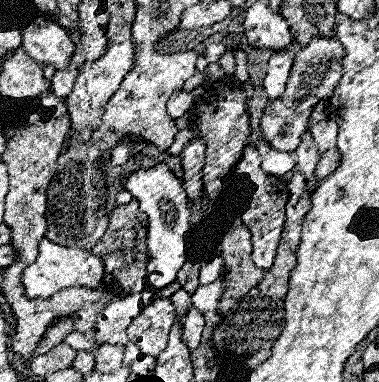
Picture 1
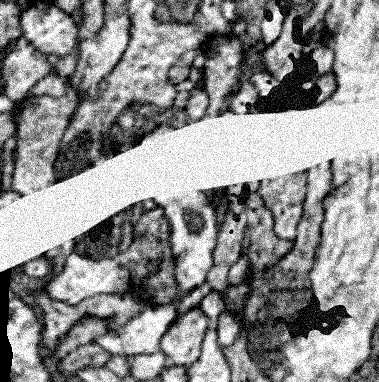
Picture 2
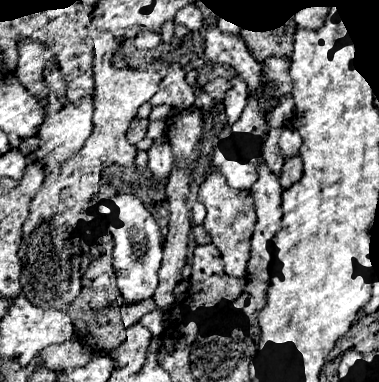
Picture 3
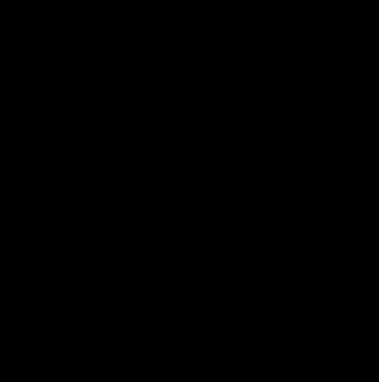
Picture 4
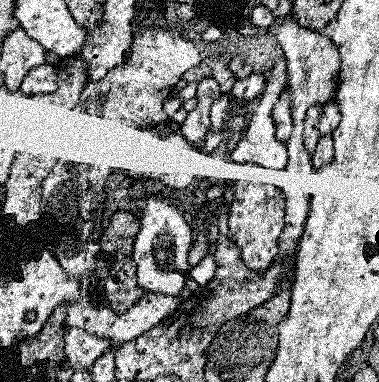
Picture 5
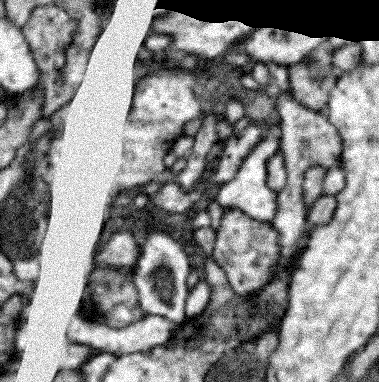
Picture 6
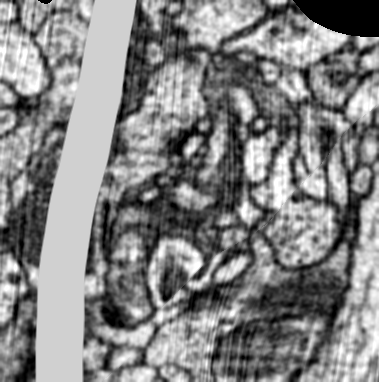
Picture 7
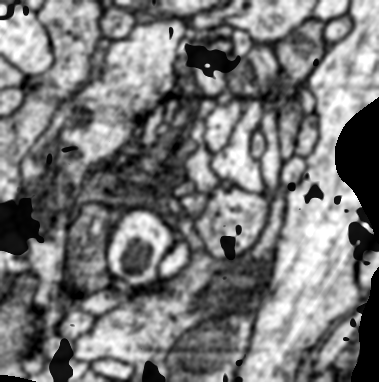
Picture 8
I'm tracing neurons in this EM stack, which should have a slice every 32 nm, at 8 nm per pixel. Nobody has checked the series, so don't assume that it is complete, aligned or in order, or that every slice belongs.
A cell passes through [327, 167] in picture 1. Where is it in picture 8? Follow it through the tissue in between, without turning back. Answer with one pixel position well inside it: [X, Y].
[292, 172]

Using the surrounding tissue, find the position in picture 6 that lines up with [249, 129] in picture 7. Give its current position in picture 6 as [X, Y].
[231, 130]

